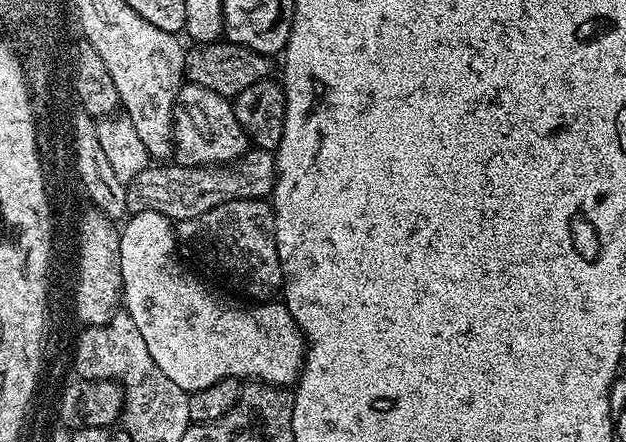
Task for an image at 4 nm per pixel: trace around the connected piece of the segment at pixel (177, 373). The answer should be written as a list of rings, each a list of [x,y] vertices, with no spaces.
[[[141,211],[128,216],[126,221],[127,226],[122,226],[119,234],[122,304],[133,323],[137,323],[137,331],[141,331],[145,347],[149,347],[149,355],[153,355],[153,363],[157,363],[157,367],[161,367],[161,371],[165,371],[165,375],[177,383],[177,387],[190,395],[230,377],[254,379],[280,387],[291,387],[298,382],[299,374],[303,371],[303,359],[307,355],[307,342],[286,305],[275,299],[266,303],[230,305],[179,262],[175,254],[177,229],[171,218],[157,211]]]

